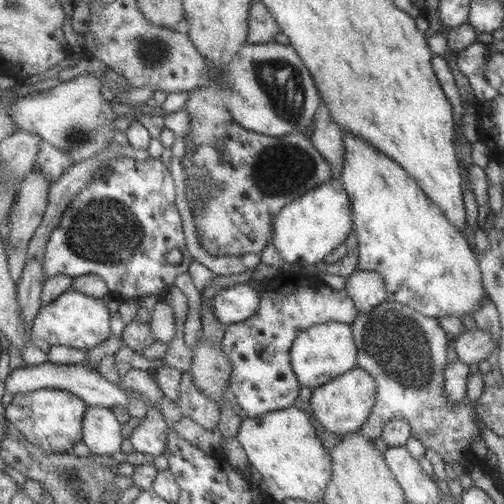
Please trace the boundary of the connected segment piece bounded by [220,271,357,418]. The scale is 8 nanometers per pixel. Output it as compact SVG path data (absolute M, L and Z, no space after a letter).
M293 271L281 278L268 281L250 279L247 283L255 287L264 302L249 318L226 325L220 343L221 351L231 365L229 390L246 416L253 418L272 410L289 408L298 397L300 386L289 362L289 348L297 333L323 322L350 324L357 310L343 289L327 286L321 276L301 276Z

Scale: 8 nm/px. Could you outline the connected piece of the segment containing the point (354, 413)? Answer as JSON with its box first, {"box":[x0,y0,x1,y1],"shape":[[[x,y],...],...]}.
{"box":[308,367,375,435],"shape":[[[353,367],[329,382],[312,389],[308,404],[315,420],[326,432],[343,435],[360,430],[371,412],[373,400],[375,400],[375,390],[373,377],[369,377],[369,373],[359,367]]]}

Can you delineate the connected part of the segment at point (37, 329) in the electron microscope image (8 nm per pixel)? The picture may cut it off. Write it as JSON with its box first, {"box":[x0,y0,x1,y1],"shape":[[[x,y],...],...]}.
{"box":[33,288,109,350],"shape":[[[72,288],[61,294],[55,302],[42,306],[35,318],[33,332],[51,346],[60,344],[87,350],[109,337],[109,312],[101,299],[85,296],[85,293]]]}

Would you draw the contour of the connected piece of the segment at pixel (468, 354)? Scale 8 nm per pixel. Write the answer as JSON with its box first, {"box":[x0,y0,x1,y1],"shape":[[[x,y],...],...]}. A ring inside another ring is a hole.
{"box":[453,327,497,365],"shape":[[[477,327],[464,329],[453,341],[457,360],[468,365],[485,360],[497,346],[495,337],[488,336],[488,332]]]}

